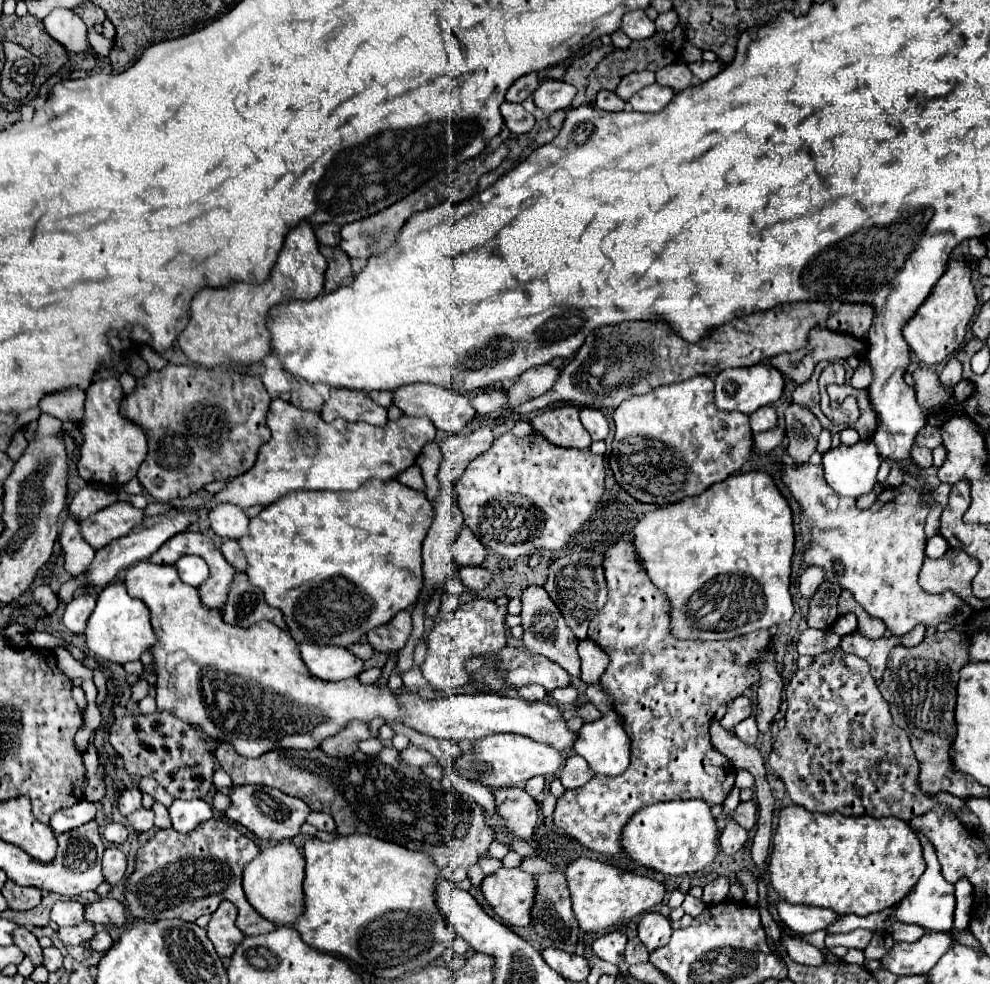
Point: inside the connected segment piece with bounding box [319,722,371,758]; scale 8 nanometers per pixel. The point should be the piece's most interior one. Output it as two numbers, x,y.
344,743

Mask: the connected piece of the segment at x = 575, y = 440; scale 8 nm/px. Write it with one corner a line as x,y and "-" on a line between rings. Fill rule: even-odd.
557,406
549,408
543,414
531,420
531,426
537,434
547,438
555,446
563,448
589,448
591,436
579,420
577,406

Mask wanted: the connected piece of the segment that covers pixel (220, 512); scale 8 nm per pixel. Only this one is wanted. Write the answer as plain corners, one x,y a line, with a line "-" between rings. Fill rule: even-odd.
221,504
209,512
211,530
227,540
239,540
249,532
249,518
233,504

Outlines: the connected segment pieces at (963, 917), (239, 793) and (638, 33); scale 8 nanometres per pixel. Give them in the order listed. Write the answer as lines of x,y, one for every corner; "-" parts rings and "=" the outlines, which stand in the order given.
963,878
955,884
955,928
957,930
967,930
967,924
969,924
969,910
971,910
971,904
973,904
973,888
971,884
=
233,786
229,792
229,808
225,816
237,824
243,824
257,838
263,840
287,840
299,834
301,824
309,814
309,806
299,800
283,794
281,790
273,790
269,786
=
631,10
625,12
621,30
631,38
631,40
643,40
655,34
655,24
649,20
645,10

